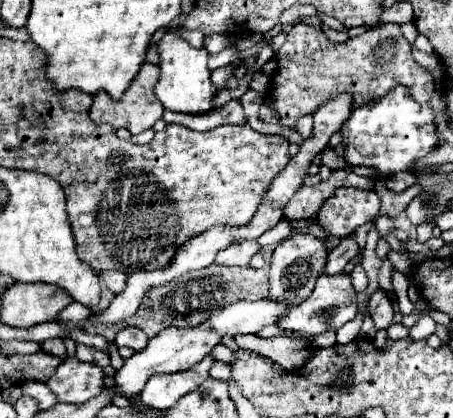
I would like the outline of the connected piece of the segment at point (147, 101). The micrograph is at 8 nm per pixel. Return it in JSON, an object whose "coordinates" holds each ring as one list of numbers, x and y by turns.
{"coordinates":[[143,63,139,73,135,75,135,79,131,81,131,85,127,87,125,95,115,101,111,99,105,91,99,91,93,95,93,105,89,109,89,117,95,125,103,125,103,123,109,123,113,125,115,129,119,127,125,127,129,129,131,133,143,133,145,129,153,127,153,123,157,119,161,119,165,107,159,103,159,99,155,99,155,83,159,79,159,67,157,65,151,65,151,63]]}

